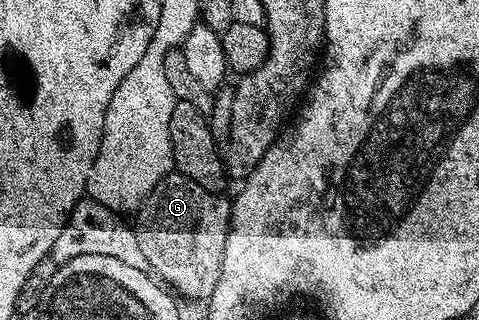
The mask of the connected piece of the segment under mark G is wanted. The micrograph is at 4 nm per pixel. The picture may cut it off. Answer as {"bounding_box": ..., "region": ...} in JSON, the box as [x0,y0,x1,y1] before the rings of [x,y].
{"bounding_box":[132,172,231,300],"region":[[[171,172],[162,182],[157,185],[154,190],[145,198],[141,209],[136,211],[135,218],[137,224],[132,227],[137,246],[143,256],[147,258],[147,264],[153,274],[157,273],[159,277],[165,282],[170,282],[175,289],[179,290],[187,298],[201,298],[201,300],[208,300],[211,292],[215,292],[215,284],[219,282],[219,272],[223,268],[223,244],[227,244],[227,232],[229,231],[229,216],[231,213],[230,199],[221,194],[212,194],[207,188],[199,188],[199,184],[195,184],[195,180],[191,180],[182,174]]]}

